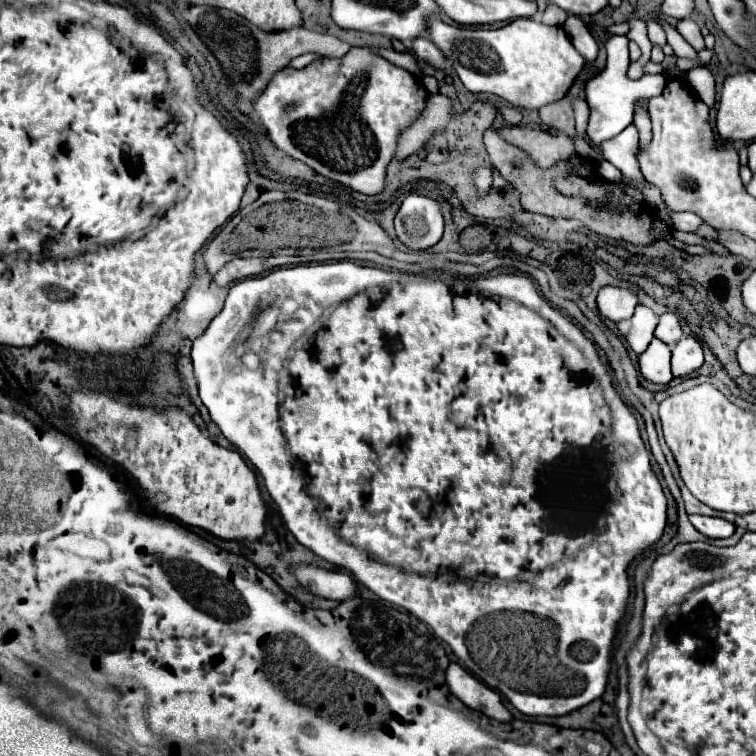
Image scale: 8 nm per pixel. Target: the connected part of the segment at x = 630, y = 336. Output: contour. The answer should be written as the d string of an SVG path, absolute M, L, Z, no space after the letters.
M638 305L632 319L618 323L618 331L622 333L628 351L634 355L642 355L654 337L656 325L658 325L658 317L648 307Z

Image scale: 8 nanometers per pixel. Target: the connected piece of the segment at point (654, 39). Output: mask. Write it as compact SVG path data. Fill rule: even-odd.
M653 20L647 22L648 37L653 45L659 45L660 47L666 44L666 35L662 27Z

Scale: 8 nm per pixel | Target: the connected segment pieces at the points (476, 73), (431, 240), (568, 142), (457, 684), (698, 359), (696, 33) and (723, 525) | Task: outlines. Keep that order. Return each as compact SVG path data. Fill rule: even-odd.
M432 19L428 37L452 61L468 91L498 95L516 109L542 109L560 101L586 65L562 27L548 27L536 19L516 19L500 29L464 29Z
M408 195L394 219L398 239L412 251L434 247L444 233L440 205L428 197Z
M516 125L516 127L502 127L502 137L512 145L524 149L530 159L542 167L550 169L568 159L568 151L574 151L572 139L568 135L552 135L542 131L538 125Z
M450 663L448 671L446 671L446 679L448 679L448 687L450 691L470 709L476 709L480 713L484 713L490 719L496 719L500 723L508 723L512 721L510 711L502 705L502 699L496 691L492 691L490 687L486 687L484 683L480 683L476 677L472 677L468 671L464 671L460 665Z
M694 335L682 337L672 347L672 375L676 379L692 375L698 367L702 367L702 363L704 363L702 345Z
M680 19L678 25L676 25L678 33L696 49L696 51L702 51L704 49L704 39L702 39L702 33L700 33L700 27L692 21L692 19Z
M690 515L688 517L690 523L706 537L712 537L712 539L724 539L724 537L730 537L734 533L734 525L726 519L720 519L720 517L704 517L704 515Z

